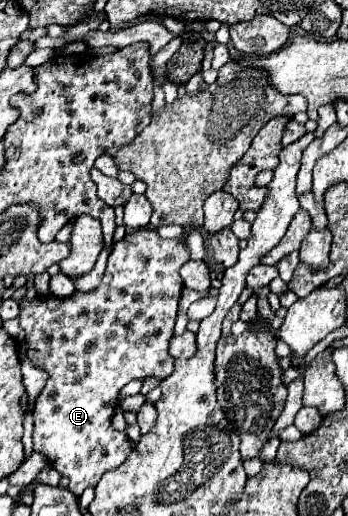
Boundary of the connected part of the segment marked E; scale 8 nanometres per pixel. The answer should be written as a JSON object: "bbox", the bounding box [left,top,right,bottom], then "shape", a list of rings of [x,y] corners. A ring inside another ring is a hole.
{"bbox":[20,229,188,495],"shape":[[[142,229],[142,231],[130,231],[124,235],[122,241],[114,243],[114,249],[108,257],[108,265],[106,265],[106,271],[104,271],[104,277],[102,277],[102,283],[98,289],[90,291],[90,293],[80,293],[80,291],[74,291],[70,297],[66,299],[56,299],[56,297],[50,297],[50,299],[44,299],[44,297],[38,297],[34,301],[28,301],[28,299],[22,299],[22,307],[20,307],[20,327],[26,331],[26,341],[28,341],[28,355],[36,361],[36,365],[44,367],[50,375],[50,379],[46,381],[44,389],[40,391],[40,395],[36,397],[36,403],[34,403],[34,433],[32,433],[32,439],[34,439],[34,451],[36,453],[42,453],[46,457],[46,461],[64,477],[70,479],[70,485],[68,489],[74,493],[74,495],[82,495],[84,489],[88,487],[94,487],[102,473],[108,471],[108,469],[114,469],[118,467],[120,463],[124,463],[124,459],[130,455],[132,451],[132,443],[128,439],[126,433],[122,431],[116,431],[114,425],[112,425],[112,415],[114,415],[114,409],[118,405],[118,393],[120,389],[134,381],[134,379],[140,379],[140,377],[158,377],[158,379],[166,379],[170,373],[172,373],[172,365],[174,365],[174,359],[168,355],[168,341],[172,337],[172,329],[174,329],[174,321],[176,321],[176,309],[178,309],[178,299],[180,299],[180,291],[182,291],[182,277],[180,277],[180,267],[188,261],[188,251],[184,247],[184,243],[180,243],[178,239],[162,239],[158,235],[156,229]]]}

